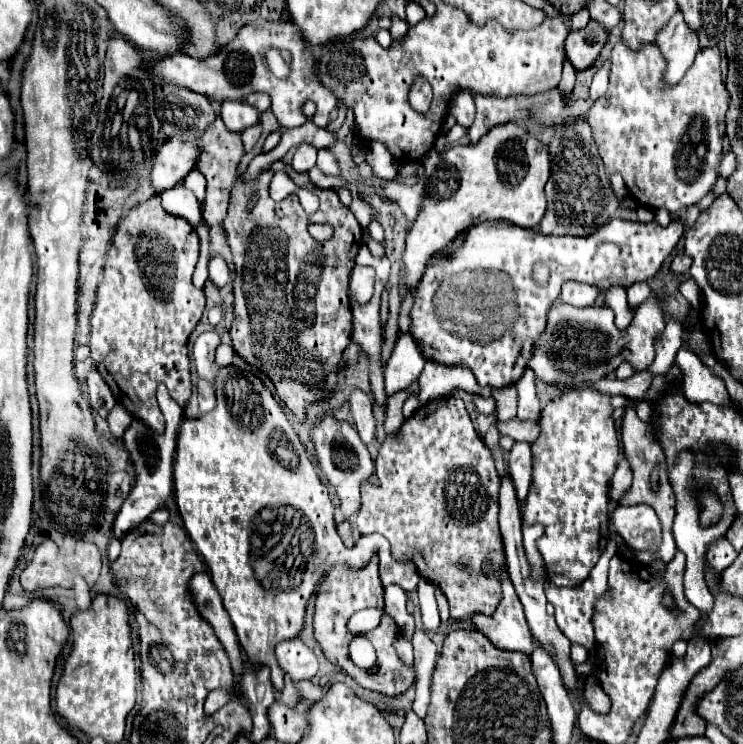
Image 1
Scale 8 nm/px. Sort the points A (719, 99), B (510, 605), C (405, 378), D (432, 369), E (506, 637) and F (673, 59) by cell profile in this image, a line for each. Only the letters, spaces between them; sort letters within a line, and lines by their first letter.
A
B E
C
D
F

